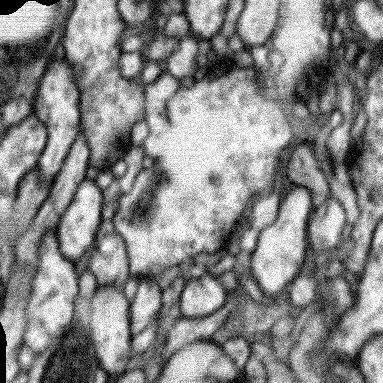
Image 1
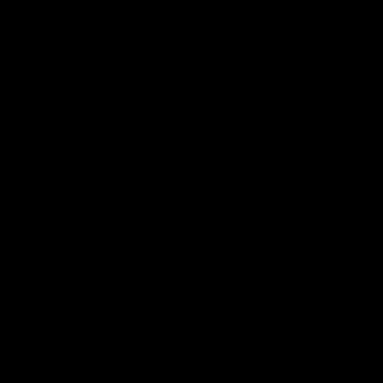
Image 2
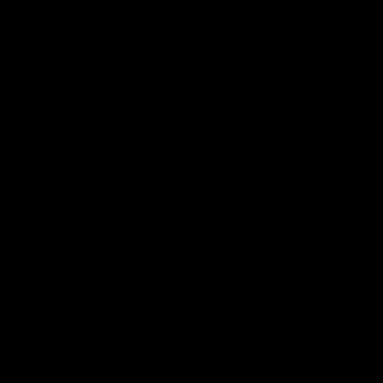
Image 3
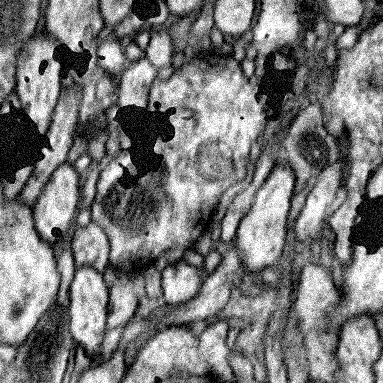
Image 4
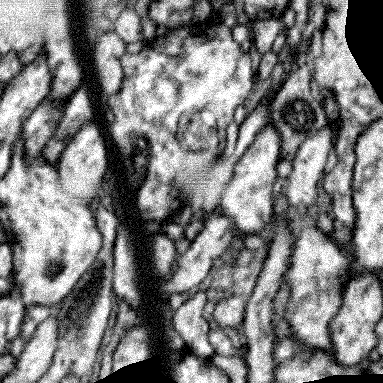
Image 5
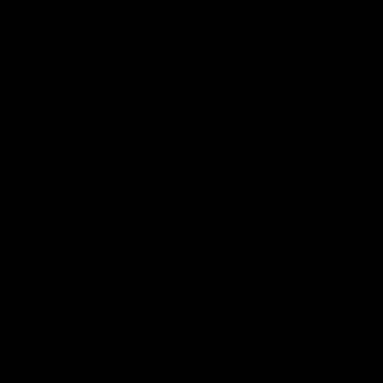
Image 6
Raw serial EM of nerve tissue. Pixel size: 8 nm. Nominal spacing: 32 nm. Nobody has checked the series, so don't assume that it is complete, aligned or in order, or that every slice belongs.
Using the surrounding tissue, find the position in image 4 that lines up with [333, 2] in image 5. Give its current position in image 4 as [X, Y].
[344, 39]

